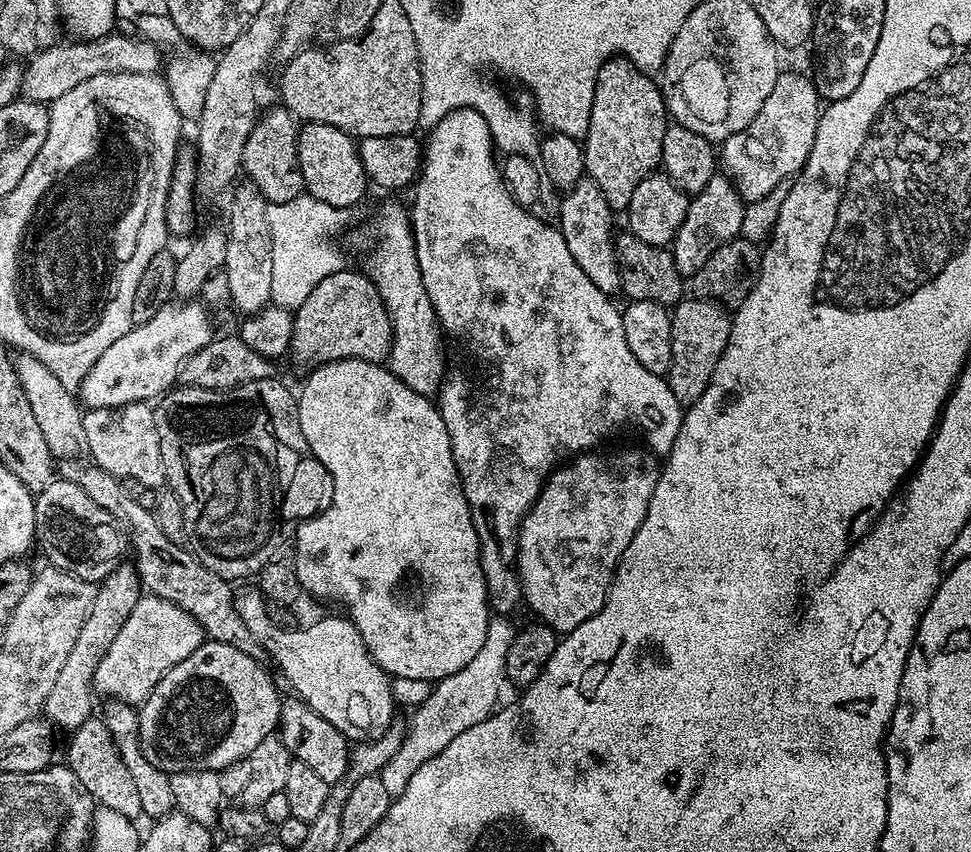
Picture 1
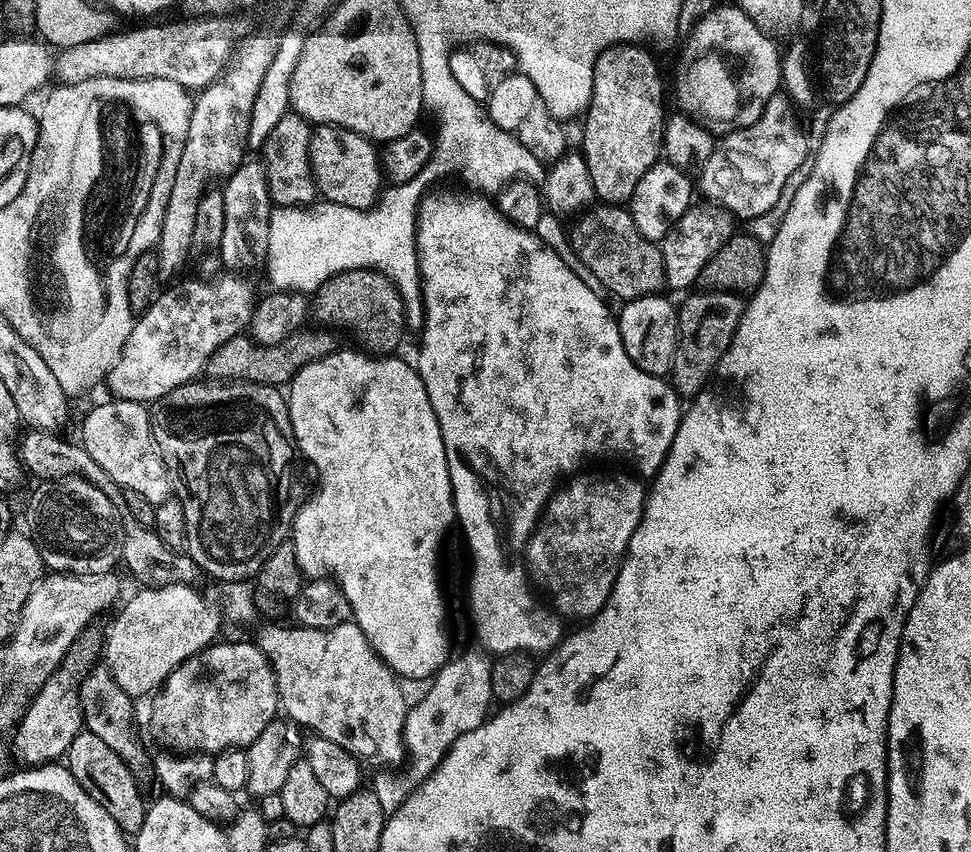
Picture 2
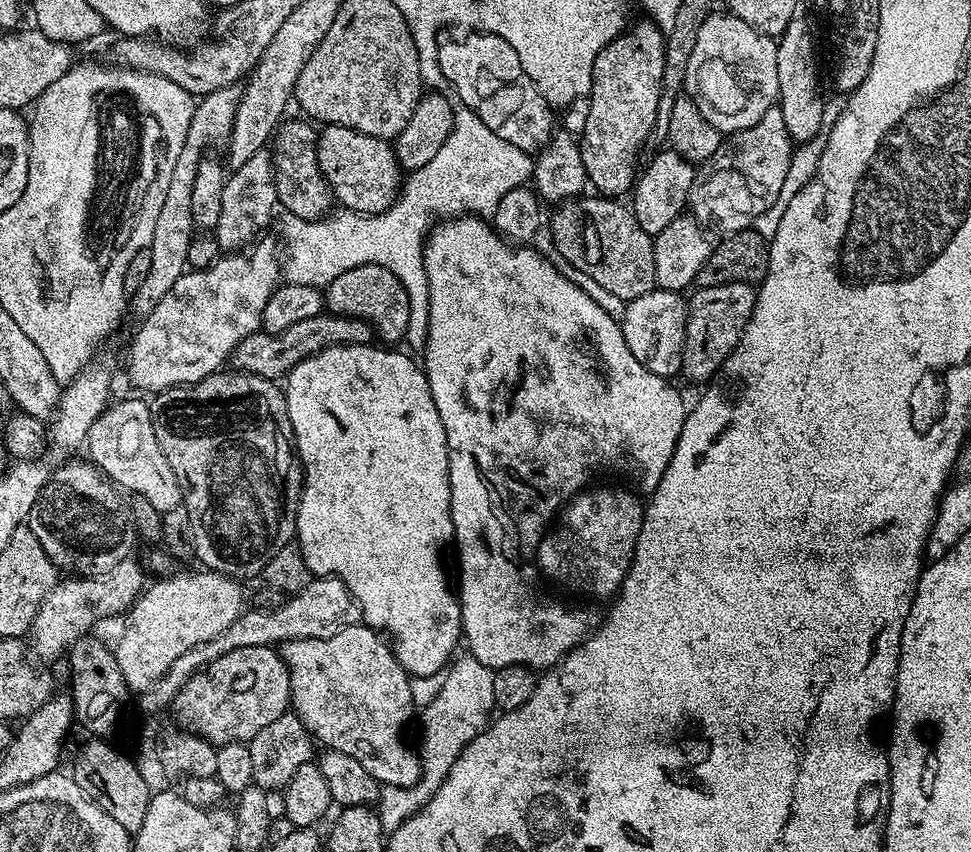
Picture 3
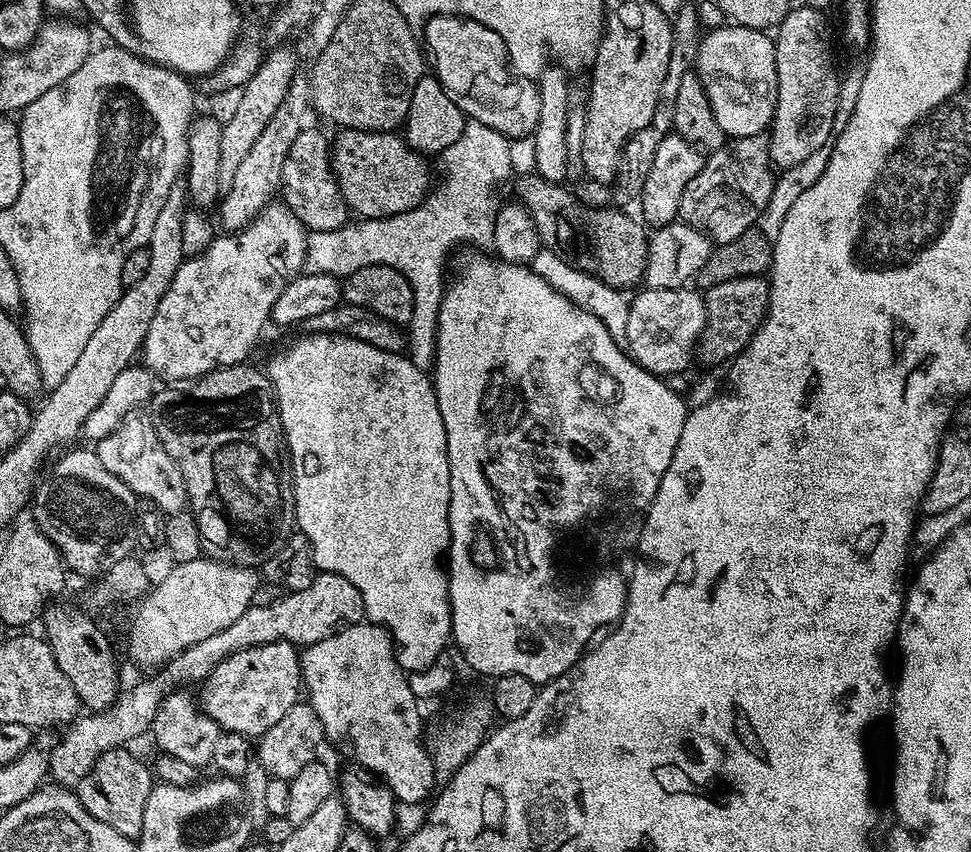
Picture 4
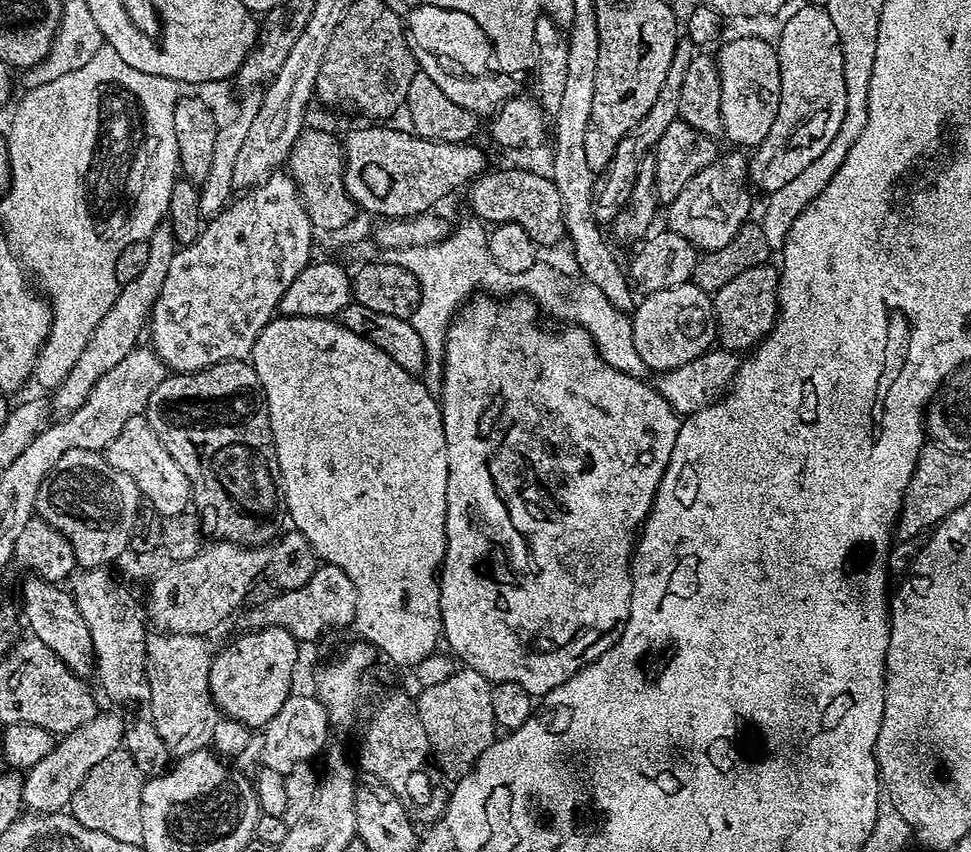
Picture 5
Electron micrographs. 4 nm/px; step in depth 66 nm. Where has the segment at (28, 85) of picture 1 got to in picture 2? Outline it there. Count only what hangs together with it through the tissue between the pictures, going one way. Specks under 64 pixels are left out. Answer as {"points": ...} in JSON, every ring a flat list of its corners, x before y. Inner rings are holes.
{"points":[[200,18,204,20,186,20,184,22,170,22,166,25,152,24,150,26,140,26,132,30,116,30,84,44,76,44,68,48,61,49,53,59,52,72,57,76,59,83,73,84,88,80,117,79,148,79,166,78,178,83,187,90,199,90,216,80,224,71,225,65,231,59,232,32,226,28,224,22,218,18]]}

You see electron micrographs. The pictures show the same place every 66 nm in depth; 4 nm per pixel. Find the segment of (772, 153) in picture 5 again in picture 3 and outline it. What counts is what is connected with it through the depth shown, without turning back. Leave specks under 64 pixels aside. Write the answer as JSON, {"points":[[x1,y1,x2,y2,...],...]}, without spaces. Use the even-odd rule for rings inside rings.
{"points":[[803,19,792,20,791,24,779,37,776,53,778,54,778,107,782,110,786,128,793,141,810,142,820,130,824,118,824,104,820,96,820,84,816,70,814,40]]}

